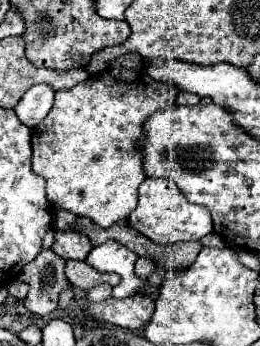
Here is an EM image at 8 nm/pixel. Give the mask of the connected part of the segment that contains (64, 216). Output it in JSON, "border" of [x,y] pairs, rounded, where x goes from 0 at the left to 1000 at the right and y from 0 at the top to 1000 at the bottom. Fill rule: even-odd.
{"border":[[[204,607],[204,659],[219,665],[258,665],[288,636],[288,618],[258,607]]]}

